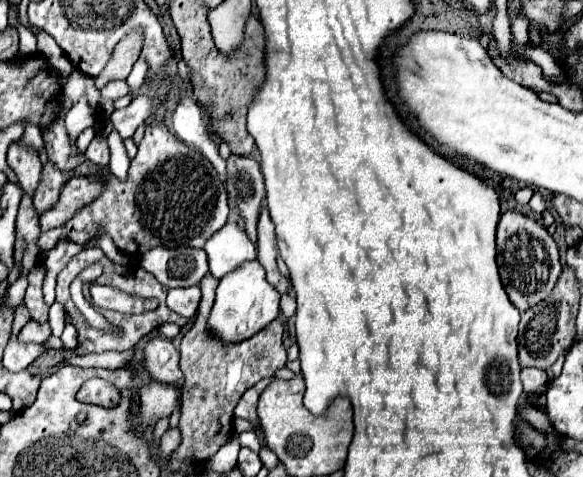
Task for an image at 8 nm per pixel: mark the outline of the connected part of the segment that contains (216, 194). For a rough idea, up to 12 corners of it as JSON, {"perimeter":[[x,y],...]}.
{"perimeter":[[149,122],[125,182],[43,164],[35,210],[105,180],[37,244],[107,234],[127,254],[203,248],[229,218],[211,162]]}

